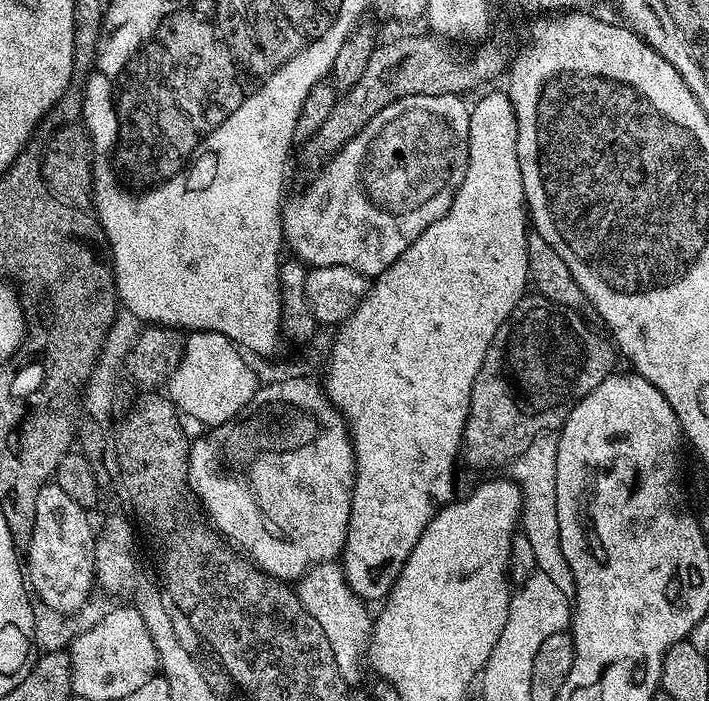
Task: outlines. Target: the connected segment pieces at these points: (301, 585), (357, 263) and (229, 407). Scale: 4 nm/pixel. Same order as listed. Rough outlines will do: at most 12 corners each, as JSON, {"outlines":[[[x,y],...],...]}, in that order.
{"outlines":[[[336,562],[294,591],[345,680],[360,676],[374,616]],[[470,108],[378,110],[283,205],[287,251],[383,274],[468,169]],[[194,332],[166,380],[185,417],[215,426],[254,398],[245,353]]]}

